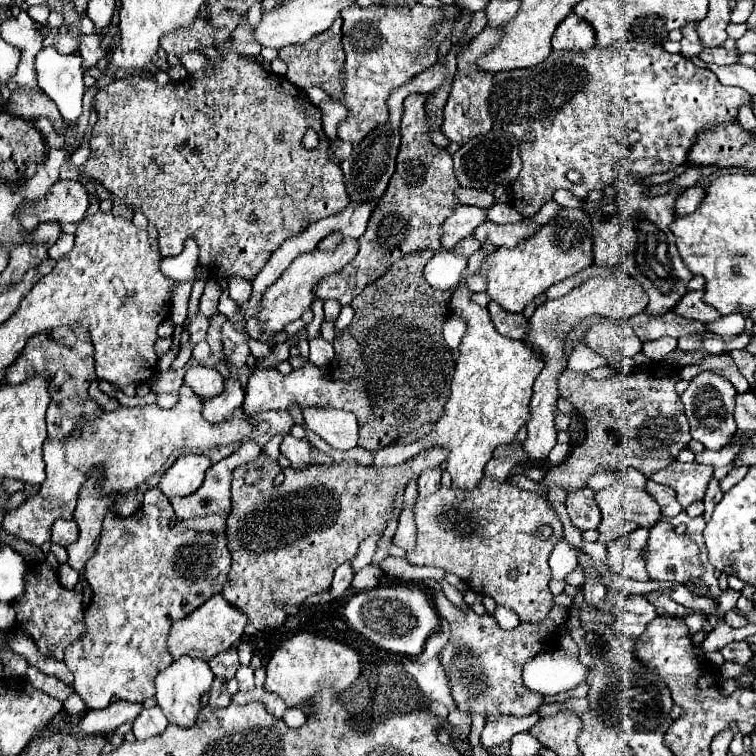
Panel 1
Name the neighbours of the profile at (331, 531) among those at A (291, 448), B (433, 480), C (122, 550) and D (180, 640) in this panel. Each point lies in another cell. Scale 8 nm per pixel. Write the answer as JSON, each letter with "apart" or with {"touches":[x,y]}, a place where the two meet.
{"A":{"touches":[302,467]},"B":{"touches":[426,469]},"C":{"touches":[229,562]},"D":{"touches":[238,610]}}

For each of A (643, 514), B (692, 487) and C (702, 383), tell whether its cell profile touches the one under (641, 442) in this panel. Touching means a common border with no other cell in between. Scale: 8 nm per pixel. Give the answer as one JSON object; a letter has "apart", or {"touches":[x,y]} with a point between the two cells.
{"A":{"touches":[630,467]},"B":{"touches":[661,468]},"C":{"touches":[686,417]}}

